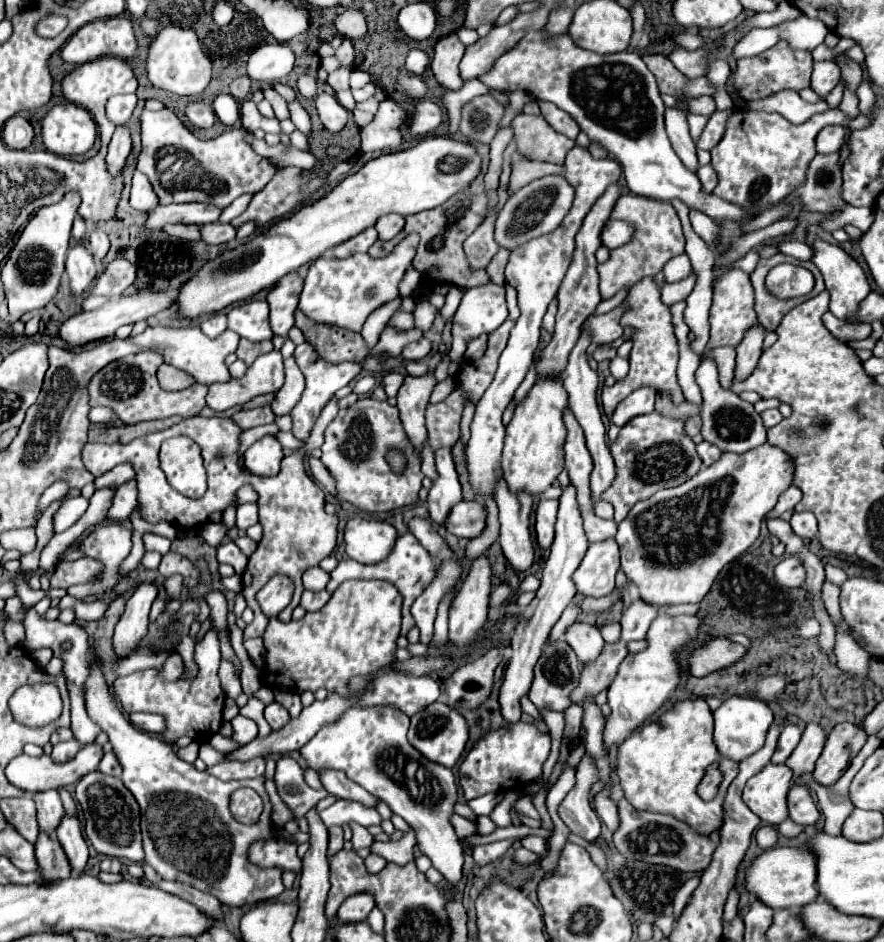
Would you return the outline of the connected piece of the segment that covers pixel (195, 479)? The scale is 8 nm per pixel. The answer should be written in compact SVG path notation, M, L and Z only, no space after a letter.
M188 437L166 439L159 451L162 469L170 485L186 497L198 499L206 493L206 471L200 449Z

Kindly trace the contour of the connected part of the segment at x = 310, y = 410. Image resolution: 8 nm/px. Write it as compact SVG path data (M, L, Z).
M306 343L306 345L296 347L296 363L298 363L300 371L302 371L304 377L306 377L306 389L304 389L304 393L302 393L302 397L300 397L300 401L298 401L298 405L290 411L290 417L292 417L292 433L294 433L294 437L300 439L300 441L304 441L304 439L310 435L312 425L314 425L316 417L320 415L322 407L330 401L330 397L332 397L338 389L342 389L344 385L348 385L348 383L362 371L362 363L364 363L364 361L330 363L330 361L322 359L312 345Z

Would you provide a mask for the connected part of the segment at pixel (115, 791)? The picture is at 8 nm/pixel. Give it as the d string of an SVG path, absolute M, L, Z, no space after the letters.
M100 771L88 773L76 785L76 801L84 811L86 837L98 853L118 857L118 859L138 861L138 863L144 859L138 803L120 779L104 775Z

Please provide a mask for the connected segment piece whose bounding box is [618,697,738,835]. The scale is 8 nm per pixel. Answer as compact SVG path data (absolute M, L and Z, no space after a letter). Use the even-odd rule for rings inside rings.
M702 697L680 701L656 721L642 725L618 749L618 777L624 797L636 809L670 813L680 821L686 821L698 833L706 835L718 829L722 825L724 795L732 779L738 775L738 765L718 755L718 749L712 741L712 731L712 711ZM712 763L718 763L722 783L716 797L712 801L704 801L698 795L698 785Z

